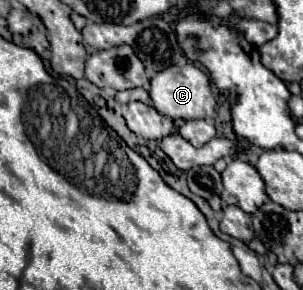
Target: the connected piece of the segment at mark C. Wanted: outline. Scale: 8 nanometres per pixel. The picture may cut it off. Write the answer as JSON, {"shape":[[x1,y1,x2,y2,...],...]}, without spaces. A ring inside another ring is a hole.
{"shape":[[192,63,188,65,170,65,162,71,158,71,152,79,150,79,150,103,152,107,170,117,170,119,200,119,200,117,212,117,212,111,216,107,216,99,210,91,210,81,208,75,194,67]]}

